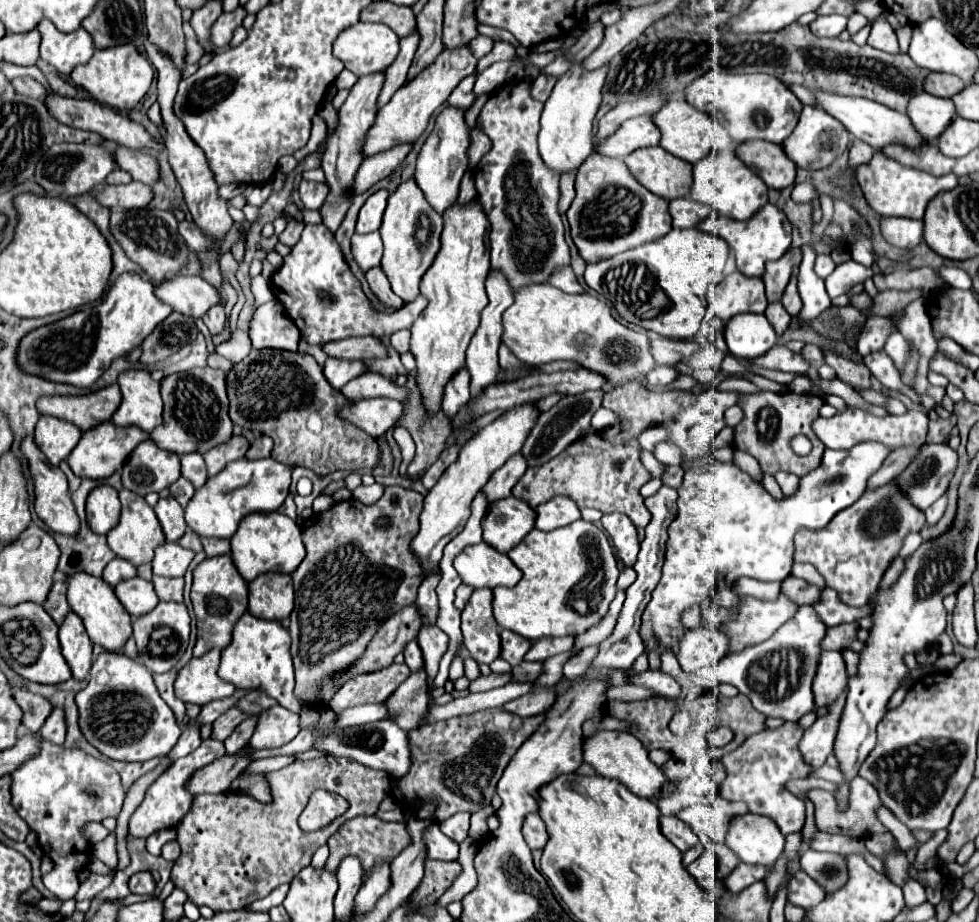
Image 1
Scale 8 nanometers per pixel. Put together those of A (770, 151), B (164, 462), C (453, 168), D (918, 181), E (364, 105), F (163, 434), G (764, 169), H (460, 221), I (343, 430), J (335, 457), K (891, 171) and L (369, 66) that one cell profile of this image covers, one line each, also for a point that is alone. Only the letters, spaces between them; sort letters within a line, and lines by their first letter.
A G
B
C
D K
E
F
H
I J
L

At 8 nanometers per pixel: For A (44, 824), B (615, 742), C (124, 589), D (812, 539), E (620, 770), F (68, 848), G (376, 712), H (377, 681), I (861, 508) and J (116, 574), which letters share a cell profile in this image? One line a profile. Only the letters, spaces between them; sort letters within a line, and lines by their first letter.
A F
B E
C
D I
G
H
J

